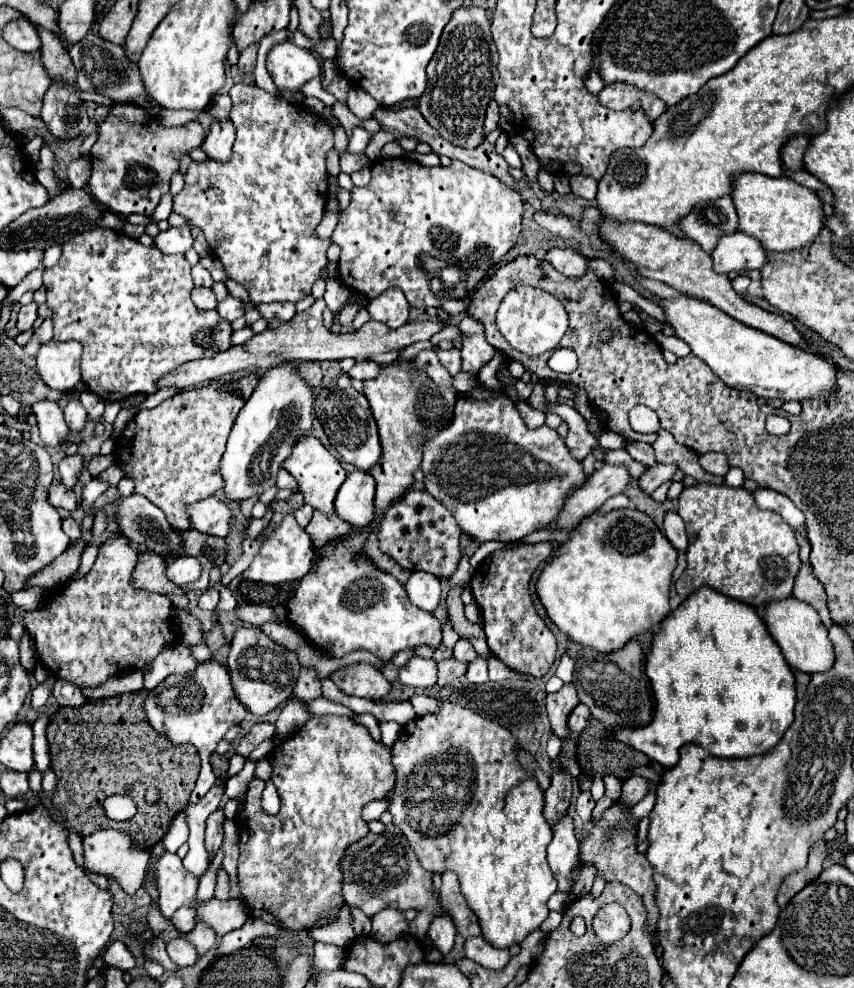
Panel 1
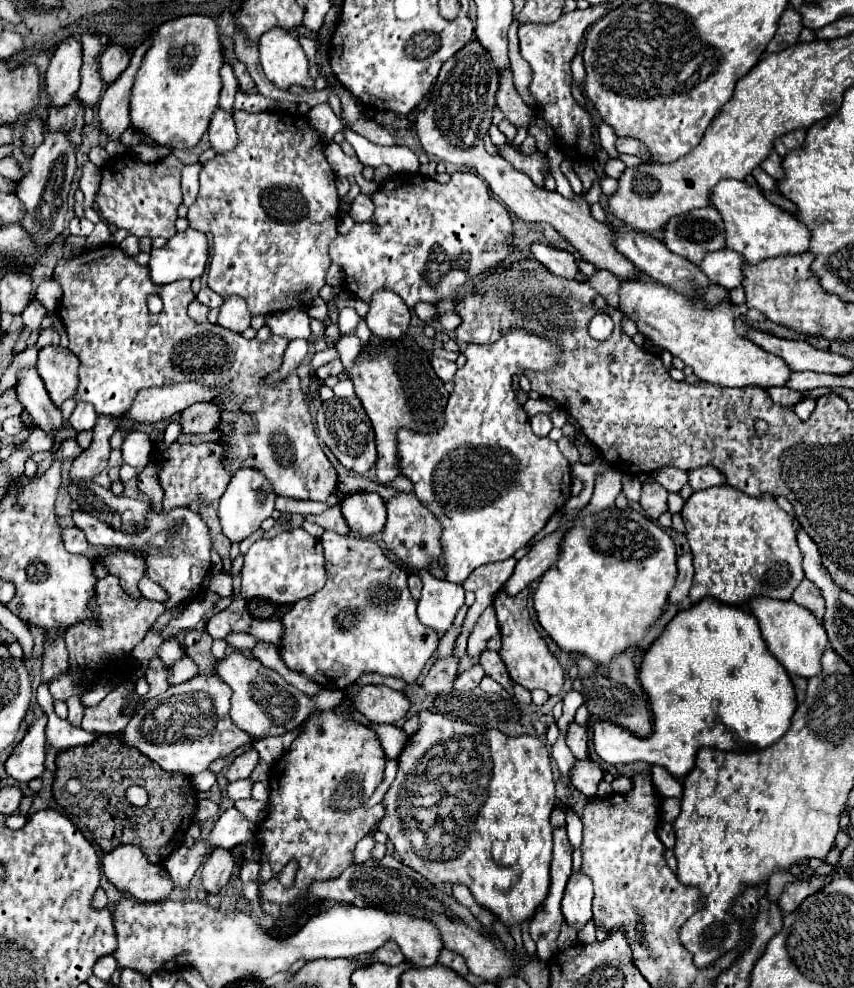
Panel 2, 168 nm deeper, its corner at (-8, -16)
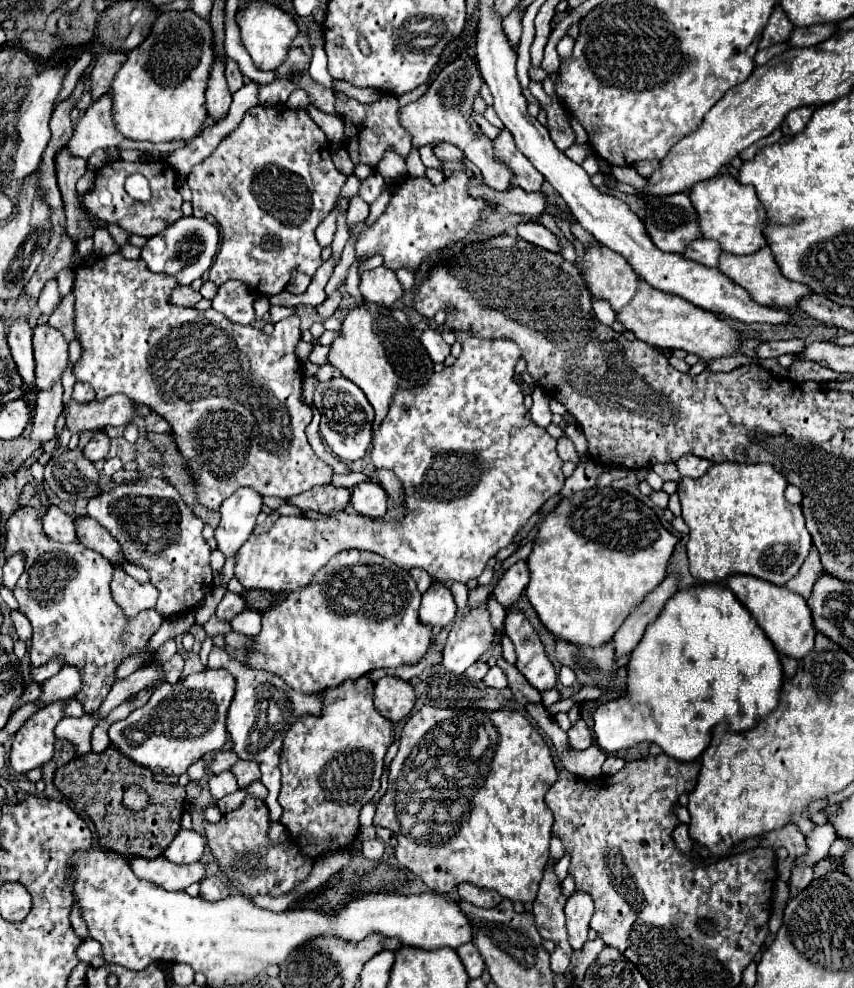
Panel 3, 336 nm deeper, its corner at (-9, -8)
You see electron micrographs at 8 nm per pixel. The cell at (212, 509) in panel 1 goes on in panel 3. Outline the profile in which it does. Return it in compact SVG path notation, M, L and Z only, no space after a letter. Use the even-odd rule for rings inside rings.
M138 478L132 484L120 484L114 486L88 502L88 516L94 518L102 528L106 528L120 544L124 558L130 564L142 566L150 574L150 582L160 590L156 612L164 618L180 614L184 610L192 610L208 596L208 592L214 586L212 580L212 568L208 564L210 558L210 548L206 540L202 538L202 528L204 522L188 508L182 500L182 496L164 480L164 478Z

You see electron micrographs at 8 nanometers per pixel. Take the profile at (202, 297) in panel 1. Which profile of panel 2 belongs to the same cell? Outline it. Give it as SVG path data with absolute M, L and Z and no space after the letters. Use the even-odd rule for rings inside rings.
M193 300L193 302L189 304L189 316L191 316L193 320L197 320L197 322L207 322L207 314L209 314L209 308L205 308L205 304L201 304L201 302L197 302L197 300Z

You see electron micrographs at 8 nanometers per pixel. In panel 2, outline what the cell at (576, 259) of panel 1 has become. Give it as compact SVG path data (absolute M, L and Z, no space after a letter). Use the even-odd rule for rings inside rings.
M541 242L533 244L531 252L555 276L561 276L565 280L575 280L577 278L579 270L577 270L577 262L575 262L573 254L569 254L565 250L557 250L557 248L541 244Z

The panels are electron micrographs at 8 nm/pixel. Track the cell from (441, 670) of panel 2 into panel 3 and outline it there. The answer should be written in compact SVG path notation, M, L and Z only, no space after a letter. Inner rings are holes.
M486 604L470 608L452 626L446 646L442 666L454 674L464 674L476 660L482 658L494 644L496 630L490 624L490 612Z

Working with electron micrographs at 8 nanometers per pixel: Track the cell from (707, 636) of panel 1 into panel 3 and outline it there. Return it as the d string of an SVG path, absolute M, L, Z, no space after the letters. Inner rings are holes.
M696 584L678 590L666 602L658 620L646 628L638 648L630 652L626 696L598 706L594 714L596 744L606 752L618 752L638 742L652 742L676 760L696 760L708 748L716 724L728 724L734 732L742 732L772 712L778 706L782 684L778 652L730 588L724 584Z

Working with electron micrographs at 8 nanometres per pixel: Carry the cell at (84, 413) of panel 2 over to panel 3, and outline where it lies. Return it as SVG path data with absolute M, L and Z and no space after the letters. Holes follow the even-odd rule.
M76 382L72 398L76 402L92 402L96 398L96 392L94 392L94 388L88 382Z

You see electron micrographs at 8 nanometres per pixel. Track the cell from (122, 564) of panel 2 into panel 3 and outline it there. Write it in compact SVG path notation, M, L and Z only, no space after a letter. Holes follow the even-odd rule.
M76 516L74 518L74 524L76 524L78 542L82 542L84 546L88 546L92 550L102 552L102 556L106 556L112 562L116 562L122 556L120 544L110 536L110 532L106 532L90 516Z

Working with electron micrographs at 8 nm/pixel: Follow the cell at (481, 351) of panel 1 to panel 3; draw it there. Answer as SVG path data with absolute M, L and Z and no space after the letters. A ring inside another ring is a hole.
M468 338L462 344L462 352L456 358L456 362L452 366L446 366L440 374L430 376L428 384L422 386L414 386L412 390L398 390L392 396L390 402L390 410L386 414L386 418L382 420L380 428L372 434L372 450L371 459L377 468L390 468L394 470L394 474L398 476L398 480L402 482L404 494L406 494L406 510L402 520L394 520L394 522L378 522L378 520L370 520L370 518L360 516L356 512L326 512L322 514L322 518L304 518L304 516L280 516L274 526L260 536L250 536L246 540L246 544L238 550L236 554L236 564L234 564L234 576L238 578L238 582L246 588L262 588L262 590L274 590L274 592L294 592L300 590L302 586L306 586L310 582L310 578L316 574L316 570L320 570L320 566L324 566L336 552L348 550L348 548L356 548L356 550L370 550L376 554L382 554L384 558L392 560L394 564L398 564L400 568L422 568L426 570L434 580L458 580L458 582L468 582L472 578L478 578L482 574L482 570L486 568L488 560L500 550L512 544L514 534L518 532L520 526L524 526L524 522L554 494L558 494L564 486L564 474L562 474L562 460L556 454L556 440L540 426L536 426L530 418L530 412L524 408L524 394L520 390L520 386L514 380L514 364L520 358L520 348L512 342L512 340L484 340L484 338Z

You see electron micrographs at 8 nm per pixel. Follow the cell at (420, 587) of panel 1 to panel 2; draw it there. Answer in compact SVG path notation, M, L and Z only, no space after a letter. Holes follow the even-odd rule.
M393 556L390 558L407 574L417 574L421 577L423 592L417 604L417 616L425 626L433 628L439 634L445 634L453 624L457 610L463 606L463 596L465 596L463 586L453 584L449 580L439 580L425 570L413 570L395 560Z

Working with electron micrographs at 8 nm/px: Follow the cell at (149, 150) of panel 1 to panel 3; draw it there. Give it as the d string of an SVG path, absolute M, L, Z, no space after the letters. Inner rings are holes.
M114 160L114 162L106 162L98 172L96 172L96 180L92 190L88 190L82 198L82 204L86 208L86 212L90 216L94 216L100 222L106 224L118 224L120 228L124 228L130 234L138 234L144 238L156 236L158 232L162 232L168 224L176 222L178 218L182 218L182 196L176 190L176 172L170 168L168 162L162 160L152 160L152 162L124 162L124 160ZM140 172L142 176L148 178L150 186L152 186L152 200L150 202L136 202L132 200L126 190L124 190L124 182L130 174Z

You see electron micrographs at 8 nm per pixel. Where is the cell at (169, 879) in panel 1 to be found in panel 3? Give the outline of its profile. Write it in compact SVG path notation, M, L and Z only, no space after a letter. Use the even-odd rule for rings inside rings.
M180 830L178 836L174 836L174 840L170 842L170 848L166 848L166 852L162 856L166 856L166 860L174 862L174 864L192 864L198 862L202 852L204 852L204 836L200 836L194 830Z

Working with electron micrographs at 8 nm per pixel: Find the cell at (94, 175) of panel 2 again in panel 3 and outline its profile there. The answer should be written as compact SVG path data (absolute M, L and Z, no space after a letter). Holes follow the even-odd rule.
M104 94L86 110L86 114L76 124L74 134L68 140L68 152L88 160L94 150L118 146L122 140L124 138L114 128L112 120L112 100L108 94Z

